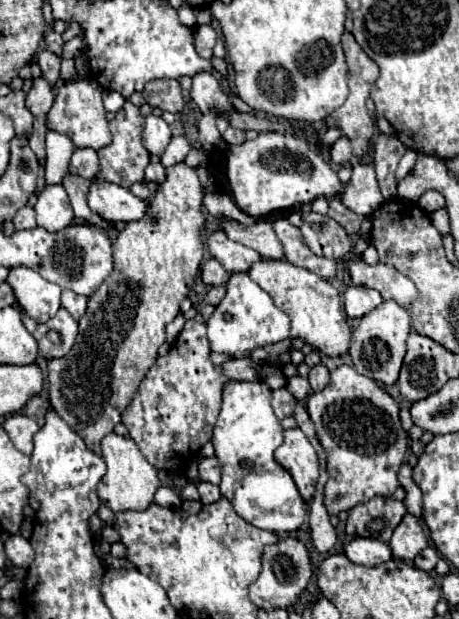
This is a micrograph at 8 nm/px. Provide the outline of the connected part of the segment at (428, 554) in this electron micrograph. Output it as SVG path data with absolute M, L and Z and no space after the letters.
M427 547L427 549L423 549L415 559L413 559L413 565L415 567L419 567L421 571L433 571L435 569L435 565L437 565L437 561L439 561L439 555L437 555L437 551L433 549L433 547Z

